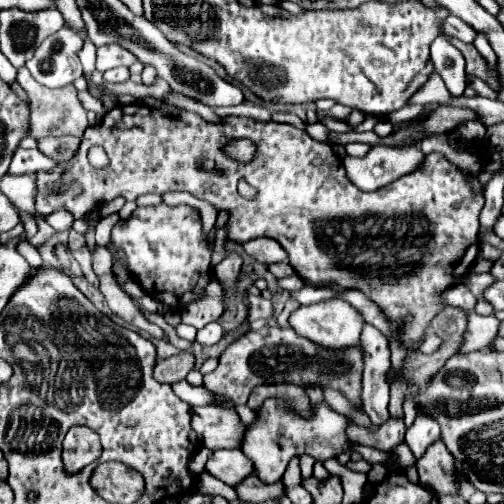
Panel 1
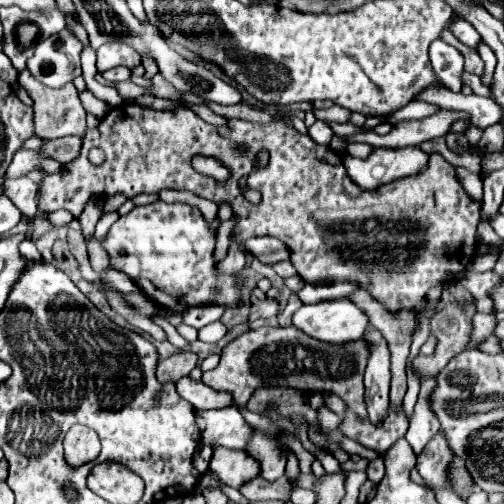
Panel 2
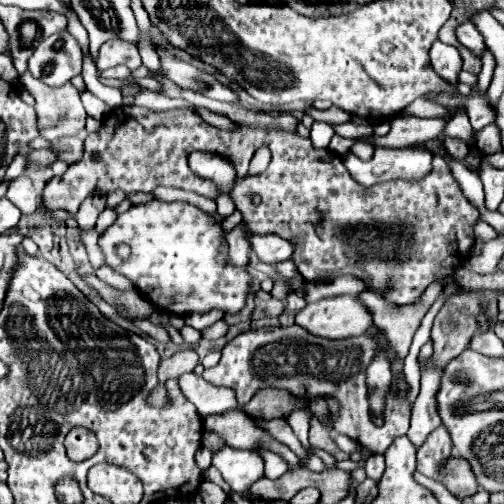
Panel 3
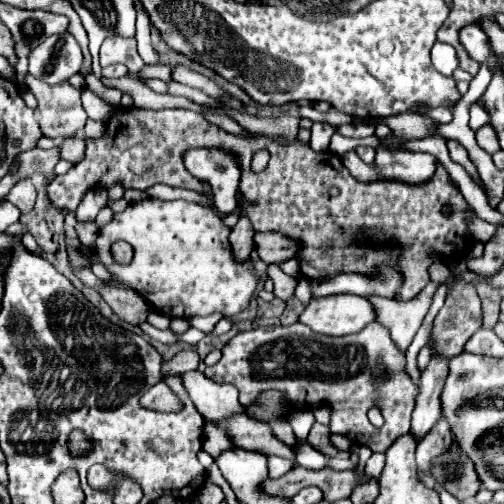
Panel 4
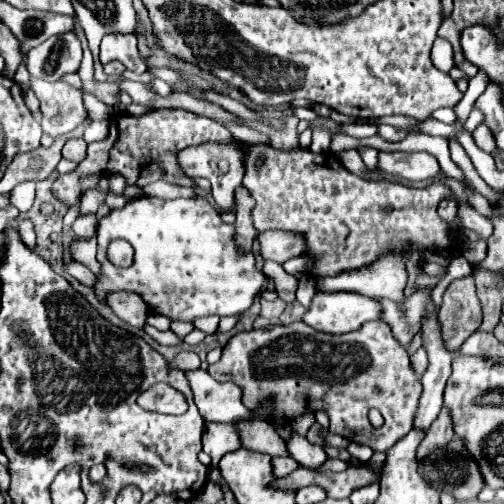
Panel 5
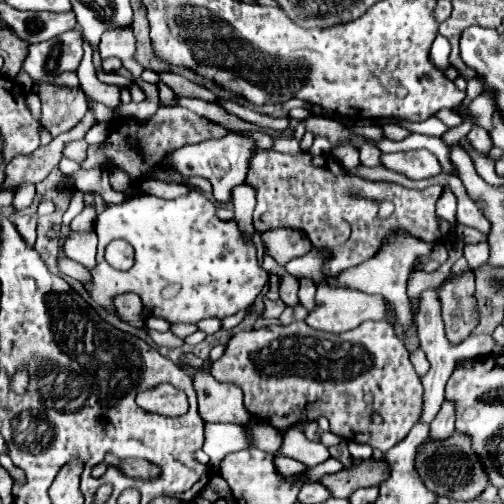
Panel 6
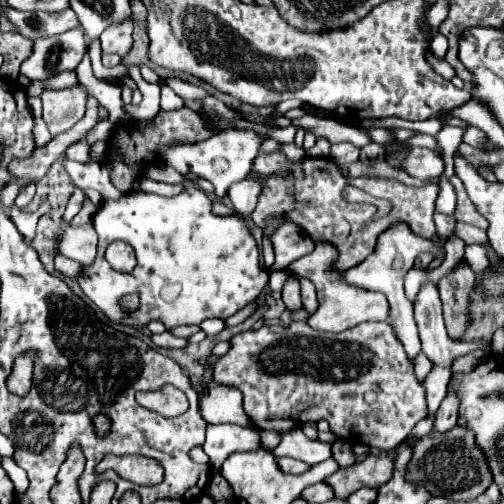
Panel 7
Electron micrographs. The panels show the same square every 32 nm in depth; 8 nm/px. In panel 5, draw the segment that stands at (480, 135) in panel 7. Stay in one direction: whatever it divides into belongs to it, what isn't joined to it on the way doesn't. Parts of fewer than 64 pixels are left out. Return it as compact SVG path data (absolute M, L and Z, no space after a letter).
M480 124L480 126L472 132L472 138L474 138L476 146L478 146L478 148L482 148L484 152L492 152L492 150L496 150L494 136L492 136L492 132L490 132L486 126L482 126L482 124Z

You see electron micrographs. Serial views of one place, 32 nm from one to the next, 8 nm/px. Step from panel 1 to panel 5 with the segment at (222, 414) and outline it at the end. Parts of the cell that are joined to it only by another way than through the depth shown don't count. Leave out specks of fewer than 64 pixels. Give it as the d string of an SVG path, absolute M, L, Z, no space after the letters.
M240 420L236 428L242 436L242 444L250 450L260 450L270 456L288 456L284 440L266 420Z

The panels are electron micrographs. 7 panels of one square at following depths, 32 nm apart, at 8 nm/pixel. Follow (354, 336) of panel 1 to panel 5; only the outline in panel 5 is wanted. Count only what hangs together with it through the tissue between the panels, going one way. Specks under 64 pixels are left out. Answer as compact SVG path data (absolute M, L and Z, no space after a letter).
M316 292L304 322L320 332L346 334L368 320L382 318L382 304L376 298L356 292Z

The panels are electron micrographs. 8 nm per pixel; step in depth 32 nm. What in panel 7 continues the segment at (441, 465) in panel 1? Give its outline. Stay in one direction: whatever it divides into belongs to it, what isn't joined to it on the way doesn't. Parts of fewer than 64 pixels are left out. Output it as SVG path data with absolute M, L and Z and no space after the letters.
M448 392L436 412L436 420L434 420L436 432L448 432L448 430L452 430L452 426L456 426L458 404L460 404L460 400L456 400L456 396L452 396L452 392Z

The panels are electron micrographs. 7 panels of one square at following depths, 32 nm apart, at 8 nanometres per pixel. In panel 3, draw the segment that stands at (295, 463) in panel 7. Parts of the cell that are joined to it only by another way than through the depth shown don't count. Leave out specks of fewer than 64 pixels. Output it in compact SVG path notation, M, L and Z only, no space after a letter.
M262 448L258 452L266 462L266 478L276 480L276 478L280 478L282 474L288 472L288 462L284 458L280 458L280 456L276 456L276 454L268 452L268 450L262 450Z

